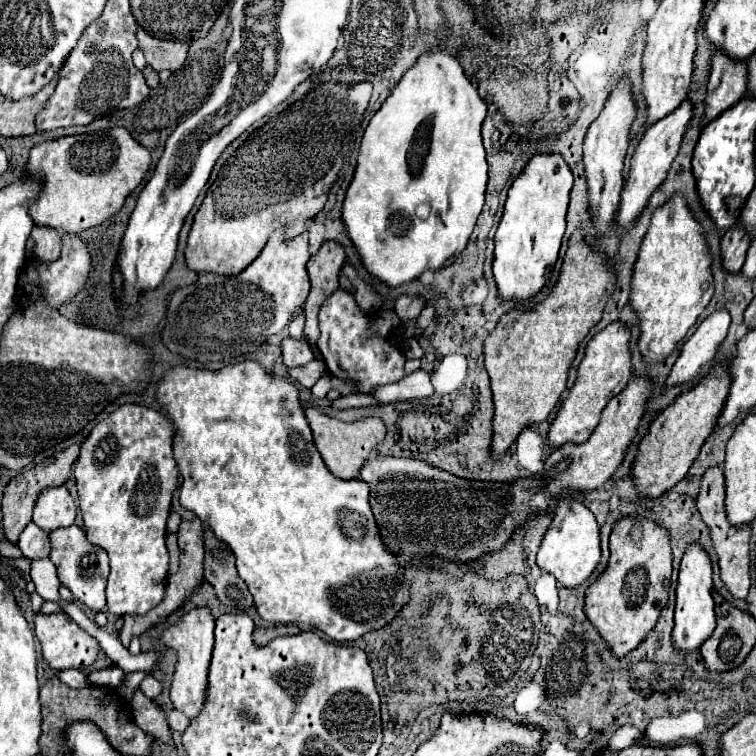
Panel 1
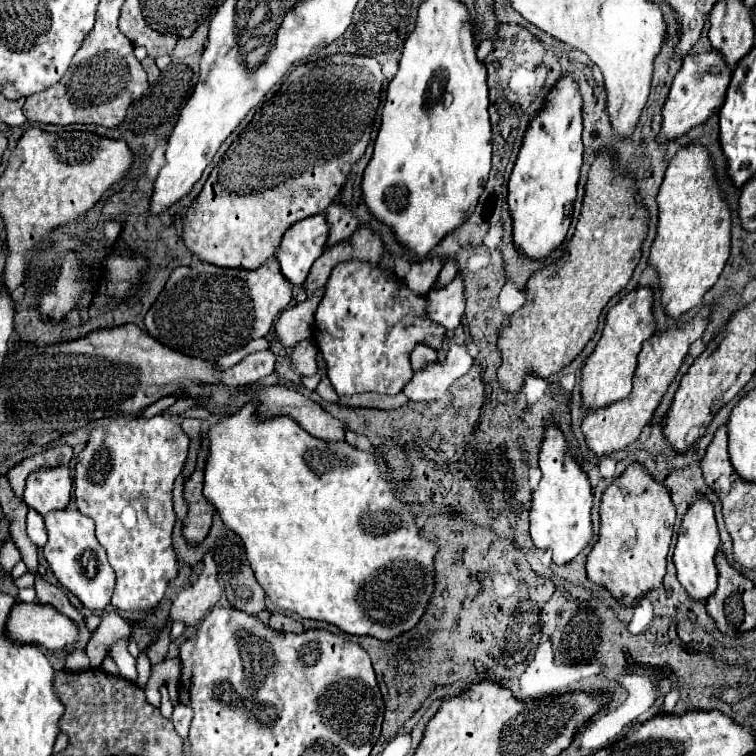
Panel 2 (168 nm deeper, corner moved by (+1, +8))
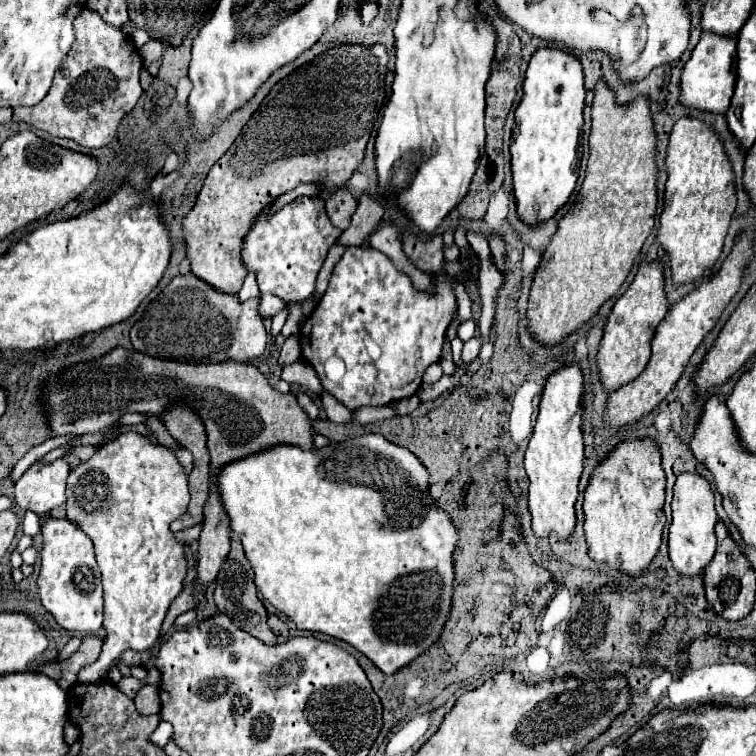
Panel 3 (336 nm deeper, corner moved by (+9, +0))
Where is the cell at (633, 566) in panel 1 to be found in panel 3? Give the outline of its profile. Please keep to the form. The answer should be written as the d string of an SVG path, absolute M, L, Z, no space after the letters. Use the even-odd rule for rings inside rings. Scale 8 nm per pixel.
M629 440L619 444L595 470L585 490L585 538L589 556L597 564L607 564L613 570L625 572L631 578L639 578L649 570L655 554L661 546L661 532L665 526L665 472L659 460L659 448L651 440Z

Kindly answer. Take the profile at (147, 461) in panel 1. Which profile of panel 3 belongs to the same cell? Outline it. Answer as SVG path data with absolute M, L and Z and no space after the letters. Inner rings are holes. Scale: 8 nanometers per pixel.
M125 432L113 442L107 442L97 448L97 452L71 470L67 480L67 518L81 526L81 530L93 540L97 564L103 574L103 592L105 592L105 642L97 662L85 666L79 672L79 682L95 684L107 678L109 666L127 650L145 652L159 638L159 630L169 610L173 598L183 590L183 580L187 574L187 560L183 554L183 544L179 544L169 524L181 518L189 504L187 476L177 462L173 450L163 444L151 442L147 436L137 432Z

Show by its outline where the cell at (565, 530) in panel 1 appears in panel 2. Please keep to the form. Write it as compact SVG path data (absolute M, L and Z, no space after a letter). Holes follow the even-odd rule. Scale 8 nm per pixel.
M551 418L549 424L545 424L545 438L539 450L539 468L543 476L539 486L533 490L531 512L529 512L531 538L537 548L553 552L555 564L565 564L573 560L591 542L593 496L591 496L591 484L587 478L587 472L579 466L577 458L567 448L565 436L559 430L555 418Z

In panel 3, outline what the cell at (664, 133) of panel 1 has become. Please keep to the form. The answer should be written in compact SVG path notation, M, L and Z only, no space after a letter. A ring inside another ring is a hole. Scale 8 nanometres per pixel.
M715 34L701 36L681 72L681 106L713 114L723 114L727 110L727 104L731 102L731 88L735 86L735 42L735 38L723 38Z

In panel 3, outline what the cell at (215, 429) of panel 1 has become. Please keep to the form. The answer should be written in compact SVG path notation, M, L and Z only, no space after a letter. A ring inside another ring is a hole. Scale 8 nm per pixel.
M367 434L355 440L331 442L329 446L313 448L309 452L291 444L269 446L261 452L255 452L253 456L247 456L243 460L233 460L221 466L217 474L217 488L219 488L221 504L231 520L231 530L239 536L245 556L253 566L255 586L259 596L271 602L289 620L293 620L299 630L321 632L321 634L339 638L351 644L355 650L359 650L367 658L371 658L381 672L393 674L405 664L409 664L413 658L417 658L421 652L425 652L439 638L439 632L447 620L447 612L451 606L451 592L453 592L451 554L457 544L457 532L453 528L449 514L439 510L437 504L431 500L427 490L427 480L429 480L429 474L427 470L423 470L423 464L419 464L413 452L389 442L383 434Z

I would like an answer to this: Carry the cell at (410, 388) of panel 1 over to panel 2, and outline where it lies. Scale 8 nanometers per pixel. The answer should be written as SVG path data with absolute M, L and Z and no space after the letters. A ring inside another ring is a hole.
M451 344L449 356L441 364L431 364L421 372L415 372L411 382L403 388L409 400L435 400L445 394L445 390L471 368L473 358L467 346Z

